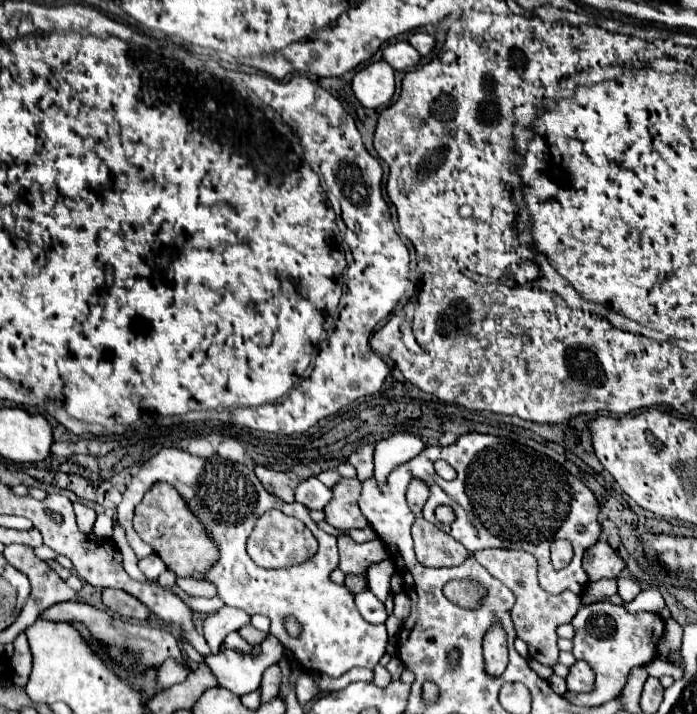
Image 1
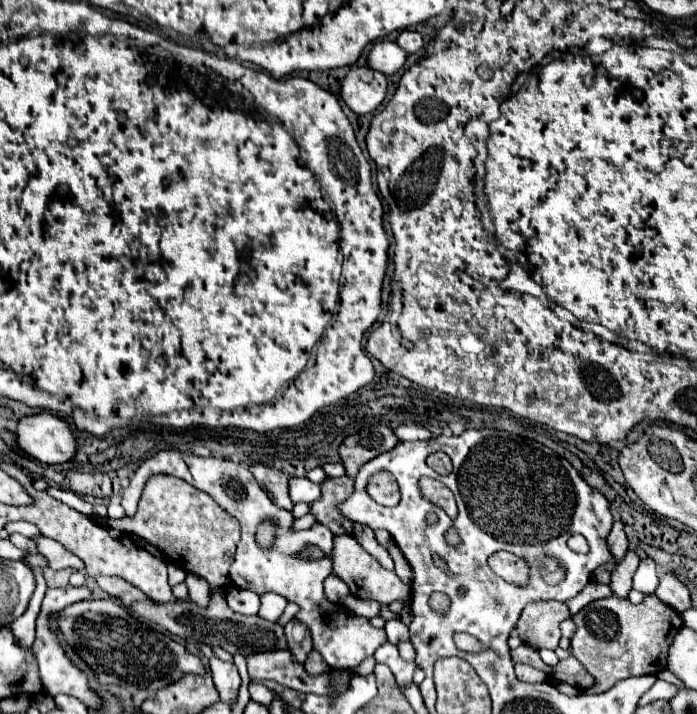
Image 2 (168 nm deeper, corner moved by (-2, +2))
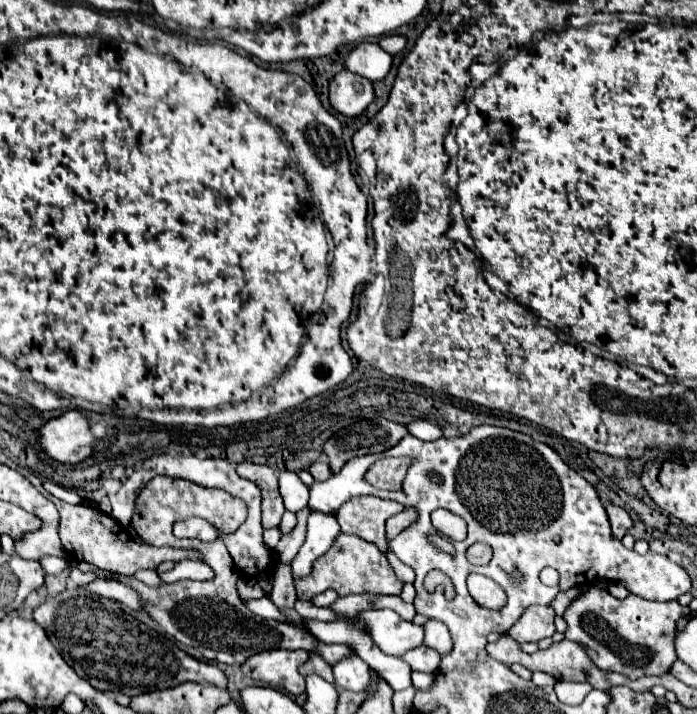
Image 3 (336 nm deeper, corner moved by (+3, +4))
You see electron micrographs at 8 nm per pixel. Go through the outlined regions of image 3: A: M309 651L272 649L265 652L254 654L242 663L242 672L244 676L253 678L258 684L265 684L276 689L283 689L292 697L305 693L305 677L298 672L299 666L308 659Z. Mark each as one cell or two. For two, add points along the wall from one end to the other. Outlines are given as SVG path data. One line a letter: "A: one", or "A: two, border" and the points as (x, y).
A: one

